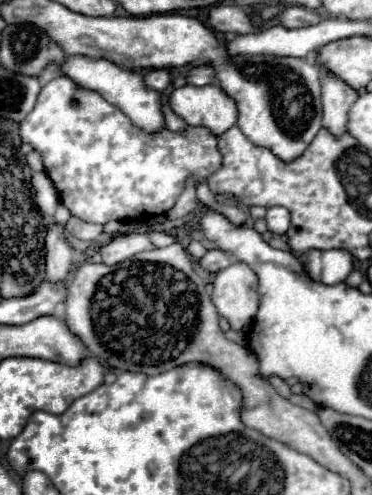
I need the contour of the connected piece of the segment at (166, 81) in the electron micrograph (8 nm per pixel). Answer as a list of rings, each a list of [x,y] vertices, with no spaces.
[[[157,69],[155,71],[149,71],[145,75],[145,85],[151,87],[151,89],[155,89],[155,91],[159,91],[159,93],[163,93],[171,85],[169,71],[165,71],[165,69],[161,69],[161,71],[157,71]]]

